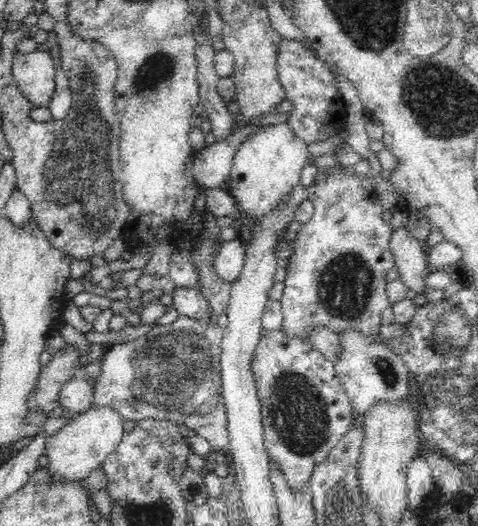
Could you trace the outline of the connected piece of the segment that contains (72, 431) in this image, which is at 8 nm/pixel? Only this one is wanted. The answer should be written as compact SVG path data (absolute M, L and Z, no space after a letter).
M104 405L95 406L76 414L70 424L47 438L46 449L43 451L48 457L46 468L52 476L58 479L81 482L94 469L103 466L106 458L122 444L125 435L124 422L125 418L120 413Z

